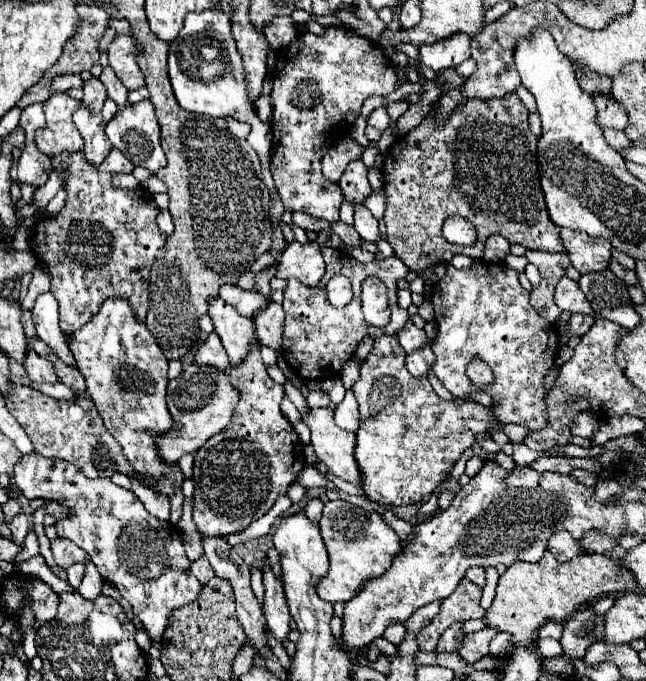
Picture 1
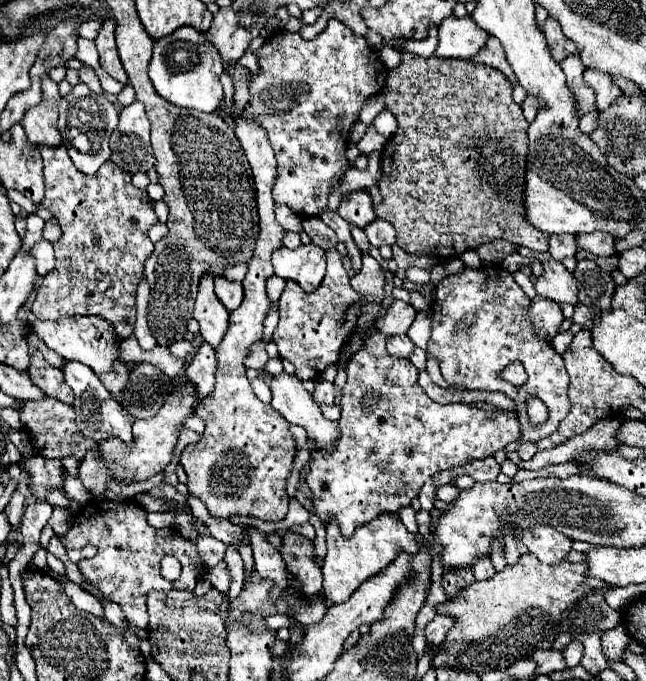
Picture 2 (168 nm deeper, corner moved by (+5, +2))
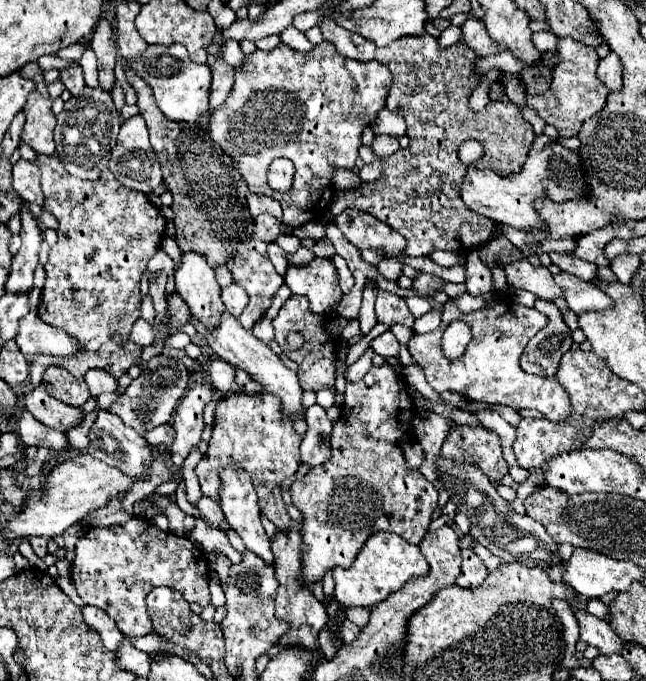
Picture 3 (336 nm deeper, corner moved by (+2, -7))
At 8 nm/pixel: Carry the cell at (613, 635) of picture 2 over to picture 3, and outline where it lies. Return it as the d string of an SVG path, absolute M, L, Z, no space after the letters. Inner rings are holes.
M585 611L575 613L579 621L579 633L581 639L587 645L593 645L601 655L611 655L611 653L621 653L623 649L623 639L613 631L613 627L607 621L601 621L593 615L587 615Z

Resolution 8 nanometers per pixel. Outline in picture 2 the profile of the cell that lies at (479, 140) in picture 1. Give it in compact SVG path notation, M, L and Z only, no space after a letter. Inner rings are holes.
M396 48L402 56L402 62L398 68L394 68L392 72L388 72L386 78L386 88L382 92L384 102L386 102L386 110L392 112L398 120L398 132L388 138L388 142L384 144L382 150L382 176L378 182L378 190L382 194L382 204L376 204L374 210L376 214L390 222L396 230L396 244L410 254L420 254L420 256L432 256L432 258L458 258L462 252L466 250L476 250L480 244L484 242L492 242L496 238L508 240L512 244L518 246L526 246L538 252L548 252L548 234L536 230L534 226L530 226L524 220L524 176L526 176L526 152L528 152L528 136L526 136L526 128L528 122L522 114L522 108L512 100L512 84L510 80L496 68L490 68L486 64L474 64L470 60L438 60L438 56L430 56L430 58L422 58L418 54L412 54L408 50Z

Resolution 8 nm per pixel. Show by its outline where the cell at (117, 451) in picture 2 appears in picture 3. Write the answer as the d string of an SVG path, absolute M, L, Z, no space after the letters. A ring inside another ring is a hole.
M75 451L71 459L53 467L45 483L45 495L27 497L27 507L19 515L11 515L7 523L3 523L1 533L5 539L25 537L25 535L45 535L55 537L61 535L67 527L81 521L89 511L105 507L111 499L123 499L127 491L133 487L137 477L129 477L119 469L91 457L89 453Z

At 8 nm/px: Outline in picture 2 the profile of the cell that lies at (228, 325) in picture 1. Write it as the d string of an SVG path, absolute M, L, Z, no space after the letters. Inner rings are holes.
M204 274L198 286L198 296L194 304L194 318L200 324L200 336L214 348L220 346L226 330L230 312L222 306L214 294L214 274Z

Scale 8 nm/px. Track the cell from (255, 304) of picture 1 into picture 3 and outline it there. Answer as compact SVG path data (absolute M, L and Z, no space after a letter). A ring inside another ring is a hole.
M237 283L225 287L225 289L221 291L221 299L223 299L227 311L229 311L233 317L239 317L239 315L243 313L243 309L247 307L247 303L249 303L249 297L247 297L245 289L243 289L241 285L237 285Z

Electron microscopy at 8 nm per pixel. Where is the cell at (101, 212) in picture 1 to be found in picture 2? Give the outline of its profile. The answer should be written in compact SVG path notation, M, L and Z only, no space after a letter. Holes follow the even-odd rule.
M38 146L40 156L44 160L44 178L46 178L46 196L42 206L50 210L58 222L62 236L54 242L56 250L56 266L54 270L44 276L38 298L32 306L34 316L40 318L64 318L64 316L102 316L108 320L118 340L126 340L132 334L136 322L136 288L144 274L144 262L154 250L154 244L148 238L150 226L158 222L154 212L154 200L148 196L146 190L138 190L130 174L120 170L114 162L104 162L94 176L80 174L70 156L66 146Z

